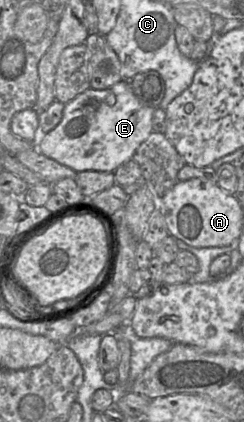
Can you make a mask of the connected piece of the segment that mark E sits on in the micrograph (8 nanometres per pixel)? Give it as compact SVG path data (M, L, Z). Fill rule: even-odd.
M121 80L103 90L88 88L65 104L59 124L46 134L40 134L34 144L39 152L75 172L114 172L132 159L139 145L152 133L152 116L155 108L141 104L133 94L129 81Z

